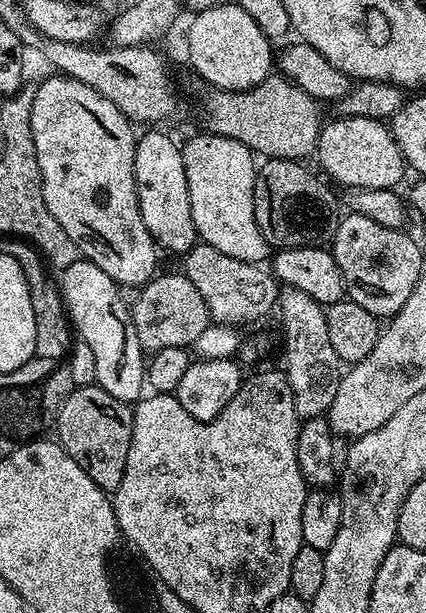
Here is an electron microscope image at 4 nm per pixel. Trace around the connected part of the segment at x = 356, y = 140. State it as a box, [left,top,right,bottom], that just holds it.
[314,117,406,189]

